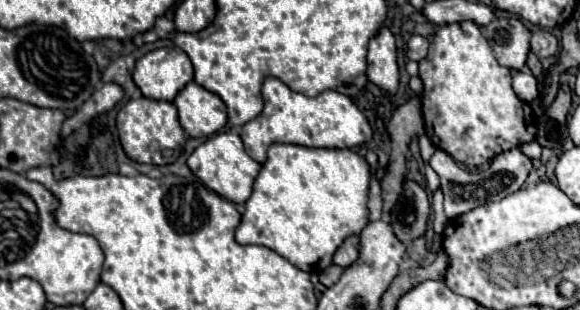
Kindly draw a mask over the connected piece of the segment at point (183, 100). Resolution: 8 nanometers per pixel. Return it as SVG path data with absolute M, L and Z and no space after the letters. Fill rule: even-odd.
M195 81L187 83L175 97L179 123L189 137L209 137L227 125L227 111L223 101L199 87Z

